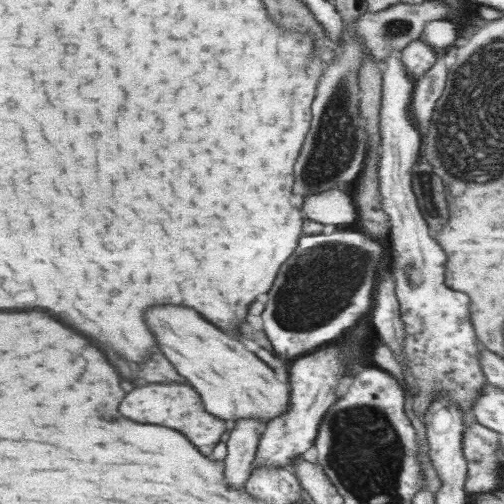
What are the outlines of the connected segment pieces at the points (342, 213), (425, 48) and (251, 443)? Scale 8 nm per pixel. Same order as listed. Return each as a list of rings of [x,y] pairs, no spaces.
[[[343,188],[305,196],[301,211],[305,218],[329,227],[351,224],[357,220],[354,196]]]
[[[419,38],[408,42],[400,50],[399,57],[403,67],[413,79],[420,78],[437,60],[436,48]]]
[[[240,419],[234,424],[226,442],[228,453],[224,458],[224,476],[229,478],[229,485],[233,488],[246,488],[259,449],[259,439],[268,424],[269,420],[255,419]]]

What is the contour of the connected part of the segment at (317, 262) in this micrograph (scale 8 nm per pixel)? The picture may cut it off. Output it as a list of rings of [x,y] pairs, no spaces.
[[[331,229],[300,239],[295,255],[281,268],[277,284],[268,292],[269,302],[263,314],[275,359],[290,364],[329,342],[336,342],[357,326],[369,310],[371,290],[376,288],[382,242],[345,229]]]

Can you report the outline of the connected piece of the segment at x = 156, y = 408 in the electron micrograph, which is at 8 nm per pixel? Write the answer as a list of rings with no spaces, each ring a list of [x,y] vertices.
[[[189,383],[149,384],[149,386],[135,388],[125,398],[125,404],[121,404],[121,412],[125,412],[129,420],[137,420],[141,424],[159,424],[183,432],[205,456],[211,456],[223,432],[229,430],[225,420],[213,416],[213,413],[205,408],[200,392],[197,392],[197,389]]]

